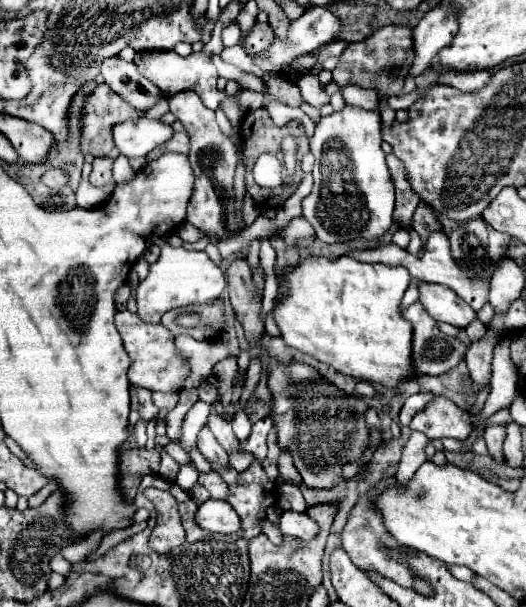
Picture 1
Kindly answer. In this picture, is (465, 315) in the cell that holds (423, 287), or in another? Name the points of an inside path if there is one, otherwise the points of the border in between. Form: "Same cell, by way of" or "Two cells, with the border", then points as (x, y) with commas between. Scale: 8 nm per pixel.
Same cell, by way of (442, 304)

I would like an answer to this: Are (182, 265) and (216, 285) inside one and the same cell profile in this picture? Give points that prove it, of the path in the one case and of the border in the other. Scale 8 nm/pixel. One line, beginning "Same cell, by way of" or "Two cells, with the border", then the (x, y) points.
Same cell, by way of (199, 281)

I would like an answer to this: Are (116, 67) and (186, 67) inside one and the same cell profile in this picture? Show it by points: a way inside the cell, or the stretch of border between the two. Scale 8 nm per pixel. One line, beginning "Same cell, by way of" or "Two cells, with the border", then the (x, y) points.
Two cells, with the border (134, 61), (140, 74), (156, 84), (167, 97)

